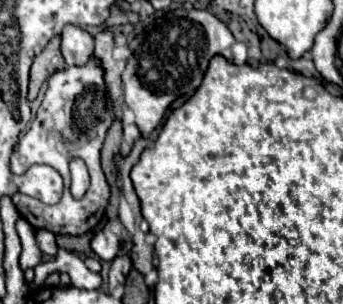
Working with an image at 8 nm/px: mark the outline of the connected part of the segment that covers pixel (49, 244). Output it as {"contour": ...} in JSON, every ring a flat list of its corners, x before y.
{"contour":[[38,229,38,231,36,231,36,243,38,243,38,247,42,249,42,253,56,255,56,251,58,251,58,245,56,245,56,235,54,235,54,233,50,233,50,231]]}

